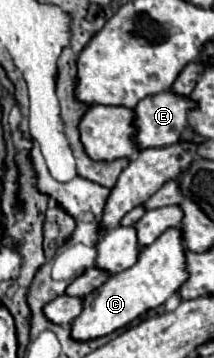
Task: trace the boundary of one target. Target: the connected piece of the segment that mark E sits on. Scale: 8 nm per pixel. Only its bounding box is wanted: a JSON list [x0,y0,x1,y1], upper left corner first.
[134,91,198,149]

